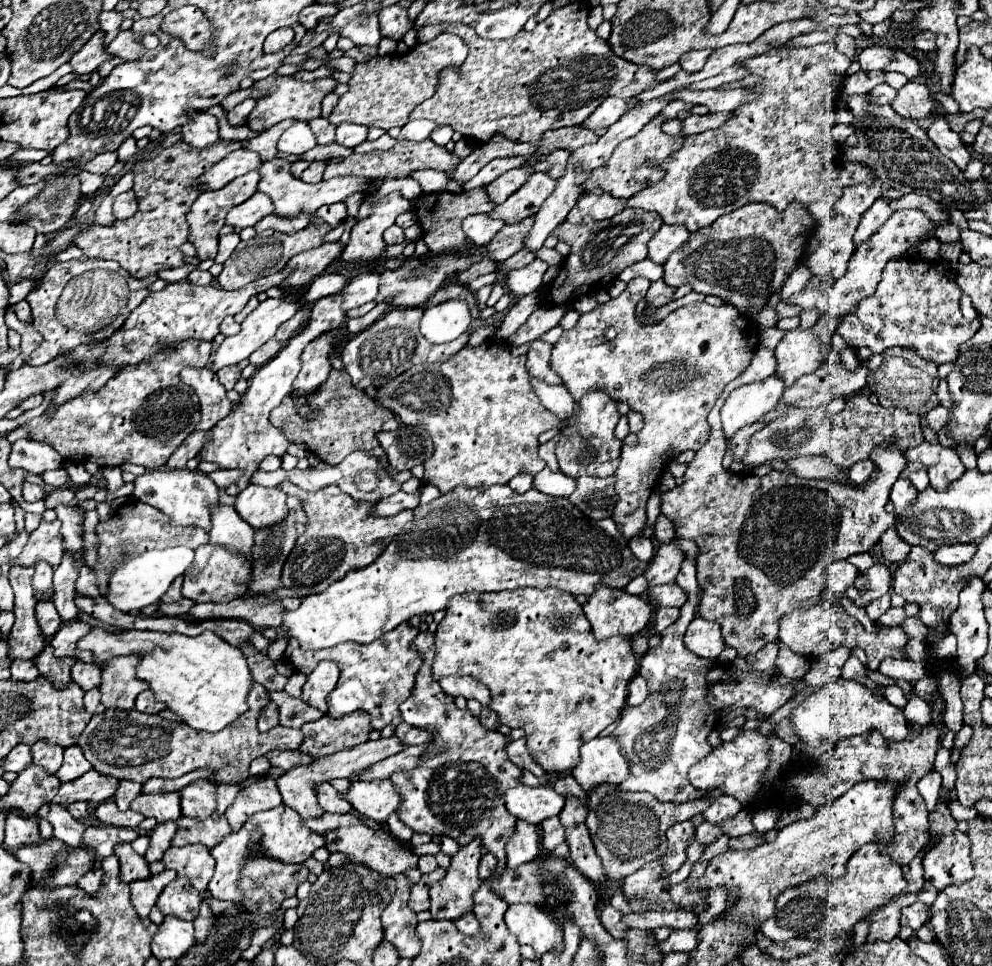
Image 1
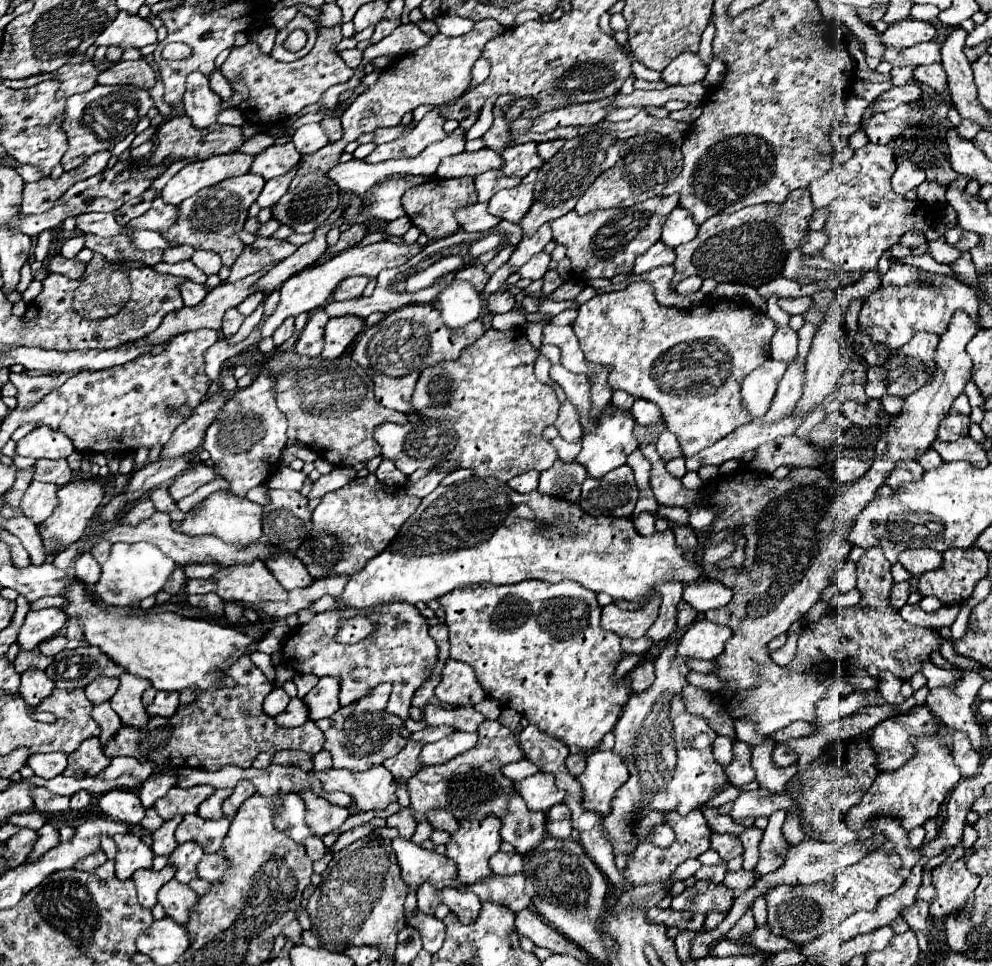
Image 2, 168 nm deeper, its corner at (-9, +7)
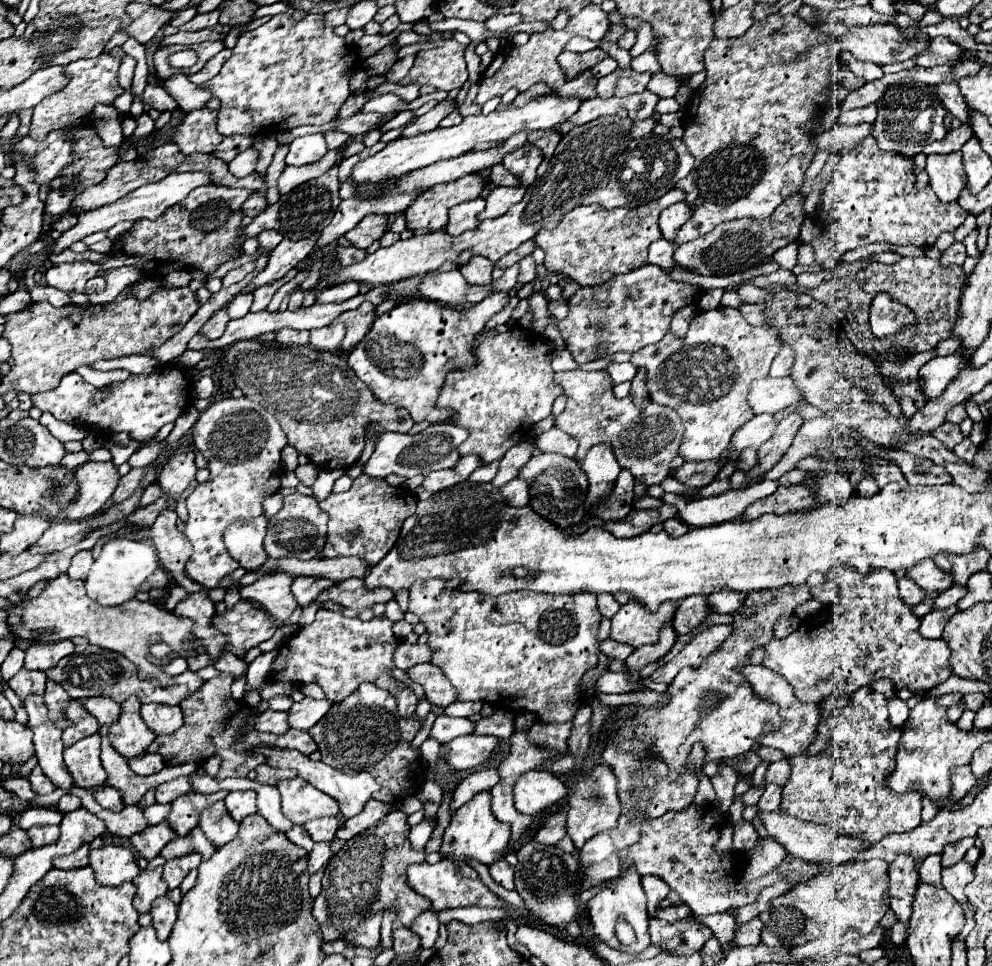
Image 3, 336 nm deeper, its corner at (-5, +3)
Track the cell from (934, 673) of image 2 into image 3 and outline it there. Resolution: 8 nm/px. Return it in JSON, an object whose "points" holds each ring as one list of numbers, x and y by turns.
{"points":[[963,699,959,701,958,705,963,709,963,713,960,719,957,721,956,725,964,731,969,731,971,730,971,728,973,728,975,712,969,710,968,708,965,708]]}

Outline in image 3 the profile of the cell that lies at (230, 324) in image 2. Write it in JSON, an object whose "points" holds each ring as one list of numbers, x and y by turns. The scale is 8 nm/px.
{"points":[[221,310,219,314,215,314,215,316,213,316,213,318,211,318,203,328,201,328,201,332,203,332,207,338,215,340,215,338,223,336,227,322,229,322,229,316,227,316,227,312,225,312,225,310]]}

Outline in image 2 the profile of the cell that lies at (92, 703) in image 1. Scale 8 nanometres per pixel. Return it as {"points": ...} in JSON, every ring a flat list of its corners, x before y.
{"points":[[101,702,101,704,93,706,91,716,93,716,93,718,99,722,99,726,101,726,99,740,101,740,101,746,105,746,105,742,111,740,111,736,115,734,115,730,119,730,121,718,115,714,115,710,109,706,109,702]]}

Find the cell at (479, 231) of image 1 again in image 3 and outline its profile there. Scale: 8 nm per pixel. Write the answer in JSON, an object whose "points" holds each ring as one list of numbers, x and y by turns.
{"points":[[475,198,471,202,463,202,463,204,453,206,449,210,449,224,447,224,445,232,455,236,455,234,461,234,465,230,475,228,475,224,479,224,477,214,481,210,485,210,485,200,483,198]]}

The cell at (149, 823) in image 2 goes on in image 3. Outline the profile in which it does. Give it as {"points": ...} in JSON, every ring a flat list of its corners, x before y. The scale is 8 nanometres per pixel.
{"points":[[155,804,155,806,149,806,143,814,145,814,145,818,151,822,151,824,159,824,159,822,163,822,167,816,169,816,169,812,171,812,171,806,167,804]]}

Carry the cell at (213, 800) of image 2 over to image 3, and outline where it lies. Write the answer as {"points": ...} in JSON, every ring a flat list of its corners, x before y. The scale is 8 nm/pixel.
{"points":[[215,802,207,810,203,810,199,828,205,832,205,836,217,848,221,848,221,846,225,846,227,842,231,842,237,836,239,822,235,822,231,818,231,814,227,814,227,808,225,808,223,802]]}

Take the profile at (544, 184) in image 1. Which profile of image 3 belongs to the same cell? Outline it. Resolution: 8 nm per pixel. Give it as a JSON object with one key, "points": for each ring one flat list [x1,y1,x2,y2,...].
{"points":[[525,186,519,188,495,188,491,190,491,194,485,198,487,206,481,214,477,214,479,220,487,220,487,218,497,218,501,214,505,214,513,204,521,202,525,194]]}

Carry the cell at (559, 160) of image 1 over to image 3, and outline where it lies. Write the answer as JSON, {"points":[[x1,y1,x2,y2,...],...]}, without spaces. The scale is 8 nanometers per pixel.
{"points":[[539,130,539,132,531,132,529,138,527,138,531,144,539,146,545,154,545,158,551,158,559,140,561,140,561,134,555,132,555,130]]}

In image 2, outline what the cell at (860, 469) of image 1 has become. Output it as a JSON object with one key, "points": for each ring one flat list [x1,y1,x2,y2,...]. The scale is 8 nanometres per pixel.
{"points":[[838,458,833,463,833,477,840,484,849,484,861,476,867,474,869,462,859,460,859,458]]}

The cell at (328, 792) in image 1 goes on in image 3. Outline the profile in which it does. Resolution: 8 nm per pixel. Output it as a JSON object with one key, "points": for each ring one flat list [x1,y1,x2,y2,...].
{"points":[[303,778,279,782,277,788,283,798,283,814,291,818,293,824,305,824,321,816,333,818,339,814,337,802,313,788,309,782,303,782]]}

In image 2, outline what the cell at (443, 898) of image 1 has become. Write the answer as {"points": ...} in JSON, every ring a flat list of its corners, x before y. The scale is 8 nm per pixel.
{"points":[[485,818,481,822,461,822,447,844,447,858,457,864,455,882,461,886,475,884,491,876,487,860,499,850,501,820]]}

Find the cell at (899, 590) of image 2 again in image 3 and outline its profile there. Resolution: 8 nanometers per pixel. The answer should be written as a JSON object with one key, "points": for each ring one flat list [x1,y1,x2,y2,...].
{"points":[[901,578,899,580,899,594,903,598,903,602,907,602,909,606,915,606,919,602,925,600,925,592,923,588,919,588,915,582,911,582,909,578]]}

